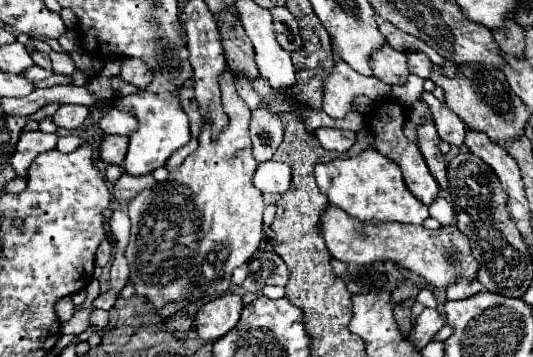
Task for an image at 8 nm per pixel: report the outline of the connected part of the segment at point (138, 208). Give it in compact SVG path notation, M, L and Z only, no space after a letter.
M222 70L220 88L222 106L230 118L226 130L222 130L218 138L212 140L210 120L204 120L202 132L198 136L198 150L192 152L174 172L170 172L164 182L158 182L156 188L144 188L134 200L128 202L128 216L132 220L130 244L126 248L130 280L134 282L136 294L144 296L156 310L168 302L194 300L196 304L202 304L222 296L230 290L230 286L212 284L218 280L230 280L234 268L246 264L262 240L264 200L262 192L252 184L258 162L252 156L252 140L248 134L250 108L238 96L234 74L230 70Z

